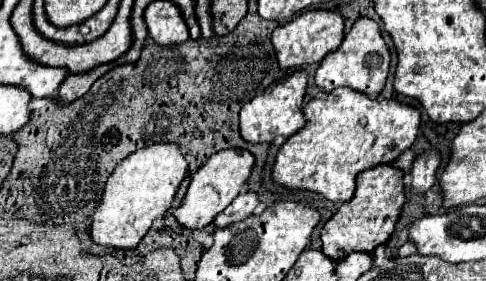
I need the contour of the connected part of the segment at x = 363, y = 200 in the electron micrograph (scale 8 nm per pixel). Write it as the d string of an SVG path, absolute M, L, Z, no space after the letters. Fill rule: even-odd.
M394 163L376 165L376 169L368 169L360 173L356 179L356 193L350 201L342 203L340 209L332 215L332 219L322 229L322 251L330 259L342 259L352 251L372 253L380 243L386 243L392 235L396 223L400 221L400 213L406 205L406 185L404 171Z

